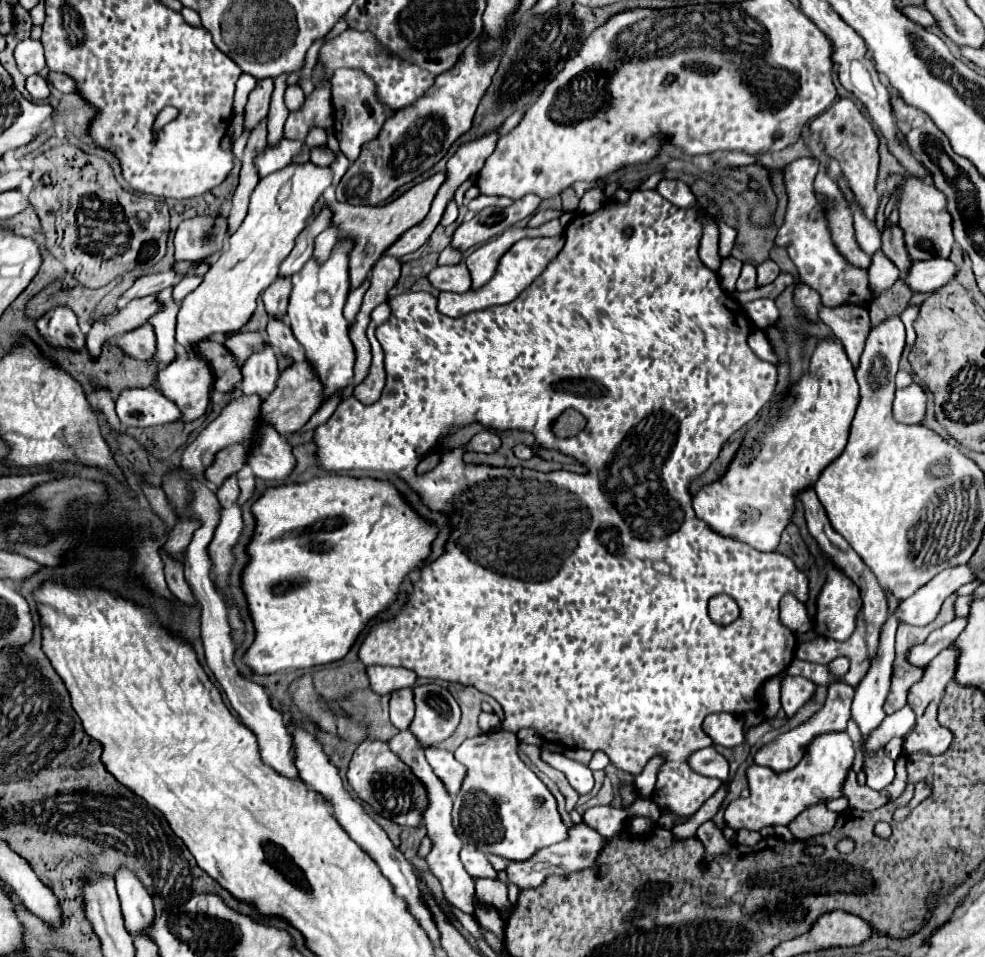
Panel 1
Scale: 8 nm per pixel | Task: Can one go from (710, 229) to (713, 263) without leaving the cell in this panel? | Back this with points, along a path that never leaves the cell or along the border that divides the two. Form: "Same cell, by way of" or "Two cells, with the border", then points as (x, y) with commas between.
Same cell, by way of (709, 246)

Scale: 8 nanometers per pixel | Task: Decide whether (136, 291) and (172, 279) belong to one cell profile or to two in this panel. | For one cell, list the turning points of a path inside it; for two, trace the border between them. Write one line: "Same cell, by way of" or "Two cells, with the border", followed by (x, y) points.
Same cell, by way of (152, 282)

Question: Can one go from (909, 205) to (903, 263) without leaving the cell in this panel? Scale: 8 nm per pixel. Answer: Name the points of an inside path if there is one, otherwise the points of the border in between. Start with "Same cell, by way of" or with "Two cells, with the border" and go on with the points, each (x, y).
Two cells, with the border (898, 224), (904, 230), (906, 247), (913, 262)

